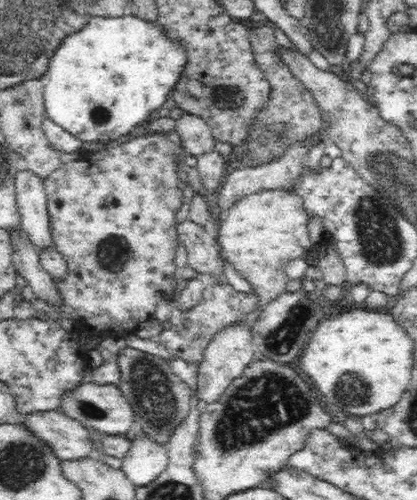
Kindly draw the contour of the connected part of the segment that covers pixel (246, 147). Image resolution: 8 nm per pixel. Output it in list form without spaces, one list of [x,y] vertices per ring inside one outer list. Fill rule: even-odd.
[[[261,24],[259,27],[249,30],[249,39],[253,55],[255,56],[255,62],[259,69],[263,71],[263,76],[269,81],[269,85],[271,86],[264,106],[254,113],[254,116],[249,122],[246,136],[239,144],[239,150],[242,152],[240,154],[240,162],[245,167],[256,168],[256,166],[264,166],[264,164],[270,164],[270,162],[282,158],[292,148],[292,144],[296,144],[296,142],[306,142],[306,140],[323,138],[324,130],[322,127],[324,122],[320,118],[319,106],[312,98],[311,92],[294,77],[294,74],[289,69],[289,65],[283,60],[282,55],[280,55],[283,46],[278,44],[278,40],[274,37],[274,29],[270,25]]]

